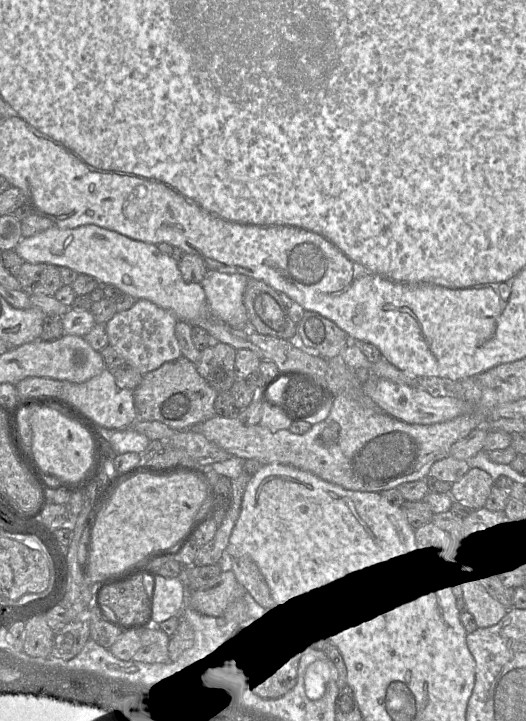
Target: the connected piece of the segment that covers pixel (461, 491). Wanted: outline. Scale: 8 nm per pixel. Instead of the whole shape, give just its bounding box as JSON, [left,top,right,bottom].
[450,468,494,510]

